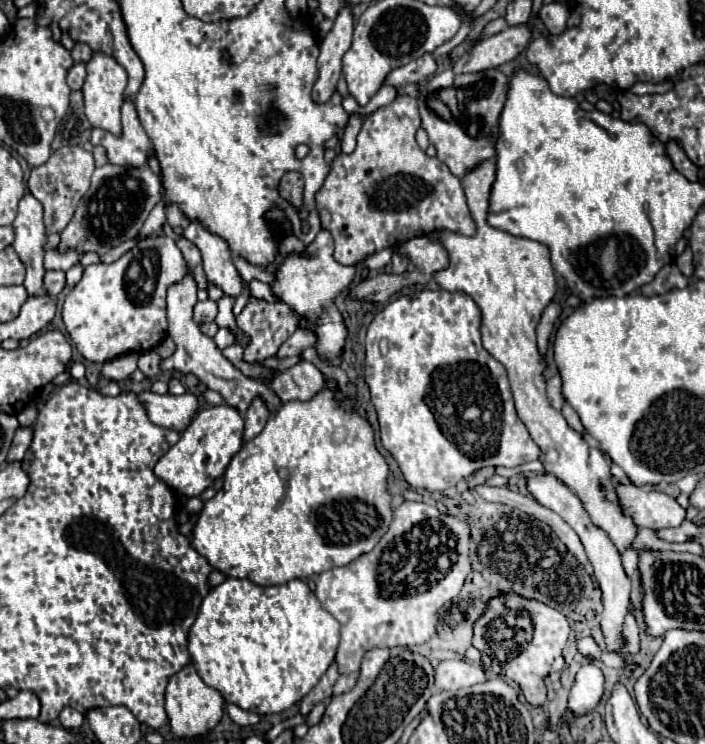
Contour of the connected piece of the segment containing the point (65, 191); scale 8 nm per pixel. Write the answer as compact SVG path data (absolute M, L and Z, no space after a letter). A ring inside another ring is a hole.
M62 146L48 158L46 164L32 170L28 188L32 196L38 198L44 206L44 224L48 234L62 232L64 226L72 220L72 214L76 212L80 198L88 192L92 172L94 172L94 156L82 146Z

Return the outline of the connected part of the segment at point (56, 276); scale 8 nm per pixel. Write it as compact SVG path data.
M46 272L44 276L44 288L48 290L50 296L58 296L66 286L66 272Z

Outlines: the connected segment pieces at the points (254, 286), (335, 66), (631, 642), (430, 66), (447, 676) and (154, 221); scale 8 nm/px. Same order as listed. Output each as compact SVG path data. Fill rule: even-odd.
M252 280L250 282L250 294L256 296L256 298L264 298L266 302L280 302L280 298L276 298L272 294L272 288L264 282L258 282L258 280Z
M352 4L342 6L342 10L334 20L332 30L324 36L320 44L320 56L318 56L320 78L316 80L312 90L312 98L316 102L330 100L332 92L336 90L336 82L342 76L342 56L346 54L354 32L352 8L354 8Z
M632 614L626 616L626 622L624 622L624 632L622 632L624 640L626 640L626 650L628 652L638 652L638 626L636 626L636 620Z
M424 54L422 58L412 60L406 66L400 66L390 72L386 78L386 84L390 86L400 86L400 84L416 84L422 80L428 80L436 72L436 56L434 54Z
M446 660L436 668L436 686L438 690L460 690L486 680L484 670L478 664L464 660Z
M160 202L160 204L156 204L156 208L150 212L148 220L144 222L140 236L152 236L152 234L162 232L164 222L166 222L166 210L164 210L164 202Z

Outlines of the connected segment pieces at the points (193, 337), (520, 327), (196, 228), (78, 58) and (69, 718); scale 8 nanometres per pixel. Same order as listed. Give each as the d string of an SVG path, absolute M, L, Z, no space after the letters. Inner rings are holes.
M188 274L182 282L172 284L168 288L168 338L174 340L176 350L170 358L162 360L162 370L178 370L184 374L194 374L200 382L204 382L210 390L216 390L222 394L222 398L226 400L226 404L234 406L240 414L244 414L250 406L250 402L256 396L262 396L268 404L268 408L274 412L282 402L280 398L262 382L256 382L248 376L244 376L240 370L236 370L226 358L224 354L218 350L218 346L214 344L212 338L208 338L206 334L200 332L200 326L194 322L192 318L192 310L196 306L196 282L192 278L192 274Z
M494 158L482 162L476 170L462 178L468 208L476 222L476 234L472 238L462 238L462 234L450 234L446 230L440 232L440 242L450 256L450 264L434 278L444 290L464 292L480 306L482 344L498 362L504 364L508 372L518 416L540 448L540 462L544 464L544 470L552 472L576 492L592 524L604 530L622 554L634 542L638 526L624 514L624 510L620 510L616 484L610 474L612 462L604 452L590 452L590 444L584 436L568 426L562 412L552 408L546 396L546 360L536 346L536 326L544 308L556 296L556 276L550 264L550 250L544 244L526 244L524 238L516 238L488 224L488 198L494 180Z
M190 222L190 226L184 230L184 236L194 242L202 252L202 266L208 276L208 282L212 286L218 286L226 296L238 298L244 286L238 270L230 262L228 244L216 234L204 230L198 222Z
M76 42L74 44L74 48L72 48L74 62L88 62L90 56L92 56L92 50L86 44L82 44L82 42Z
M64 708L62 712L60 712L60 716L58 716L58 720L60 720L60 724L64 726L64 728L80 728L82 726L82 720L84 720L84 716L78 712L78 710L74 710L74 708Z

